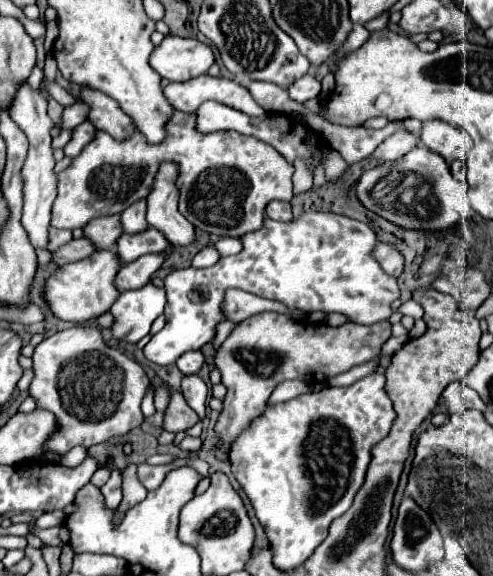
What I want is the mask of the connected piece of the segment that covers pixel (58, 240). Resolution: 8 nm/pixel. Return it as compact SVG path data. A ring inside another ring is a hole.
M50 227L50 243L48 243L48 249L52 251L52 253L56 253L62 245L66 245L68 241L72 239L72 231L60 231L60 229L54 229L54 227Z

